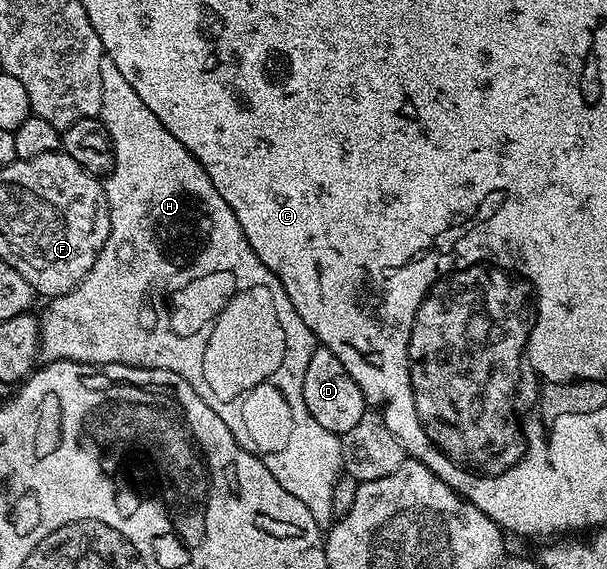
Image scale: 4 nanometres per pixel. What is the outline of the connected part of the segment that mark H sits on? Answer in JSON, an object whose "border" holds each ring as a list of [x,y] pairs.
{"border":[[[106,56],[101,60],[101,96],[101,120],[113,140],[115,149],[115,166],[105,179],[111,231],[91,271],[68,294],[52,298],[46,303],[47,307],[39,318],[40,355],[47,362],[84,362],[90,366],[104,366],[116,362],[126,366],[144,366],[150,370],[177,372],[177,376],[184,378],[195,389],[197,396],[201,396],[201,400],[205,400],[205,404],[209,404],[209,408],[213,408],[213,412],[217,412],[217,416],[225,420],[225,428],[233,432],[237,444],[257,456],[261,464],[265,464],[265,468],[273,472],[273,480],[277,480],[277,484],[281,484],[285,492],[297,496],[297,500],[301,500],[301,504],[309,508],[313,520],[317,520],[321,528],[330,527],[335,518],[333,490],[343,470],[343,453],[340,435],[325,432],[325,428],[321,428],[321,424],[317,424],[317,420],[309,416],[309,408],[305,408],[305,368],[309,368],[309,356],[313,356],[317,345],[314,332],[307,327],[305,320],[301,320],[301,316],[297,316],[297,308],[293,308],[281,280],[277,280],[277,276],[259,262],[257,252],[253,252],[249,240],[245,240],[245,232],[241,232],[241,224],[237,224],[237,216],[233,216],[233,208],[229,208],[229,204],[221,200],[221,192],[213,188],[213,180],[209,180],[205,168],[201,168],[197,159],[163,127],[161,120],[157,120],[157,116],[153,116],[153,112],[145,108],[145,100],[141,100],[137,92],[133,92],[129,80],[121,76],[117,64],[113,64],[113,60]]]}

